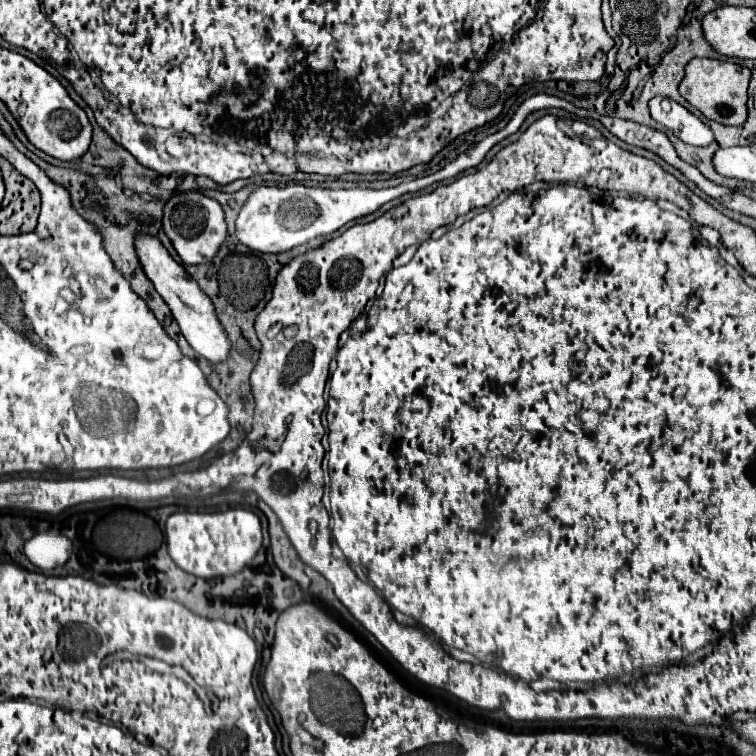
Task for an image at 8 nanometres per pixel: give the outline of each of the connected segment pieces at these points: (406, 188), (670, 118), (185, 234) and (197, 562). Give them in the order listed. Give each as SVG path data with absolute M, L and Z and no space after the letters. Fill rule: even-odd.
M535 94L531 98L527 98L515 112L515 116L509 120L509 124L487 136L485 140L477 142L475 146L471 146L467 152L459 154L453 162L449 162L445 168L441 168L439 172L431 174L431 176L423 176L423 178L417 178L413 182L405 182L405 184L399 184L395 188L385 188L385 190L371 190L371 188L347 188L347 190L331 190L331 188L309 188L309 186L301 186L301 184L291 184L291 186L285 186L285 188L257 188L249 200L243 204L239 216L237 216L237 238L241 244L245 244L247 248L251 250L257 250L257 252L287 252L295 246L301 246L305 242L311 242L313 238L319 238L319 236L329 236L333 234L335 230L339 230L341 226L345 226L347 222L355 220L355 218L361 218L361 216L367 216L375 210L379 210L383 204L407 194L407 192L417 192L417 190L423 190L435 182L441 182L441 180L447 180L447 178L453 178L457 176L459 172L467 170L467 168L473 168L477 166L485 154L495 146L499 144L503 138L515 134L519 130L519 126L523 124L523 120L535 112L535 110L543 110L543 108L563 108L571 114L577 114L579 116L579 108L573 106L571 102L563 100L563 98L557 98L557 96L547 96L547 94Z
M655 96L649 100L649 110L653 120L669 128L677 138L693 146L707 146L713 142L713 132L695 114L677 104L675 100Z
M183 192L171 196L163 210L163 230L185 266L209 264L215 258L215 252L219 252L227 240L227 222L221 204L201 192Z
M231 508L215 514L201 512L175 512L167 518L165 540L173 562L195 576L217 578L231 576L247 568L257 552L263 548L263 532L257 514L245 508ZM259 544L259 548L255 546Z

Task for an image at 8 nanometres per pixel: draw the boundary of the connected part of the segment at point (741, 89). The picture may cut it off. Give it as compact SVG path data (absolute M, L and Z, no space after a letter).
M693 58L685 68L685 78L679 84L679 94L705 118L725 126L741 126L747 120L745 104L747 104L749 80L751 72L745 66L711 58Z

